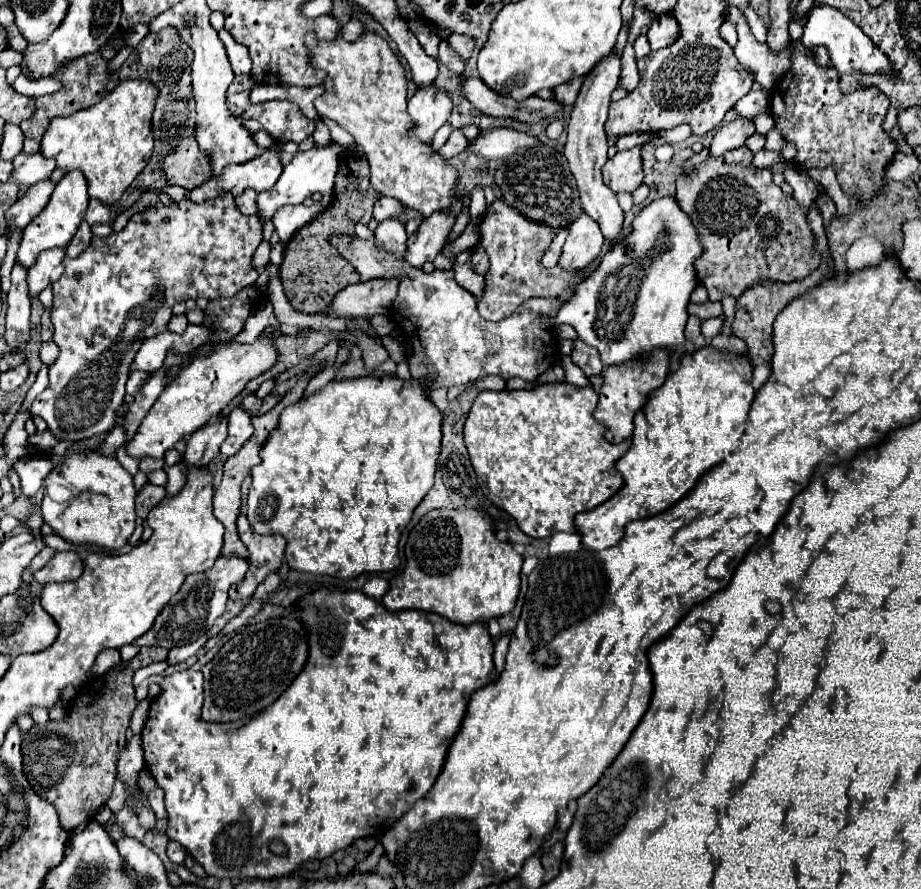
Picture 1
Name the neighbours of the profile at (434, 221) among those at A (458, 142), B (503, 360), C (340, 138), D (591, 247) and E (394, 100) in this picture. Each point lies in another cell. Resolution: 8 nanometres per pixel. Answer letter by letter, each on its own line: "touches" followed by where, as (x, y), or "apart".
A: apart
B: touches (410, 264)
C: apart
D: apart
E: touches (442, 208)

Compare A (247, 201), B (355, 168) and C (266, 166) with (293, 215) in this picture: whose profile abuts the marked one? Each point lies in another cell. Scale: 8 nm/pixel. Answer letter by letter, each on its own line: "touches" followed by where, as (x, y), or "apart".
A: apart
B: touches (303, 225)
C: apart

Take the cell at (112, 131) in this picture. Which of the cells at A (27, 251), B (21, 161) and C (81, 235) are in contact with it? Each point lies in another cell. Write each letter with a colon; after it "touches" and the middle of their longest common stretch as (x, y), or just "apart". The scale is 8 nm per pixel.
A: touches (84, 177)
B: touches (48, 157)
C: apart

